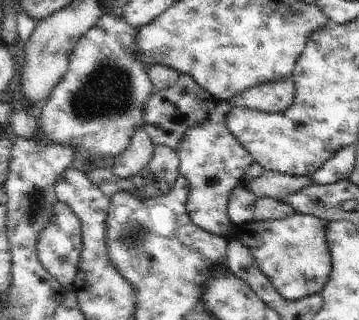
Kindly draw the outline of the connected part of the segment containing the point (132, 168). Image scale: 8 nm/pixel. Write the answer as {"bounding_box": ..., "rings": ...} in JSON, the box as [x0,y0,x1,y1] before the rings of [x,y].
{"bounding_box":[112,128,156,179],"rings":[[[143,128],[135,130],[131,136],[131,146],[112,162],[112,173],[125,179],[141,172],[153,159],[156,146]]]}

